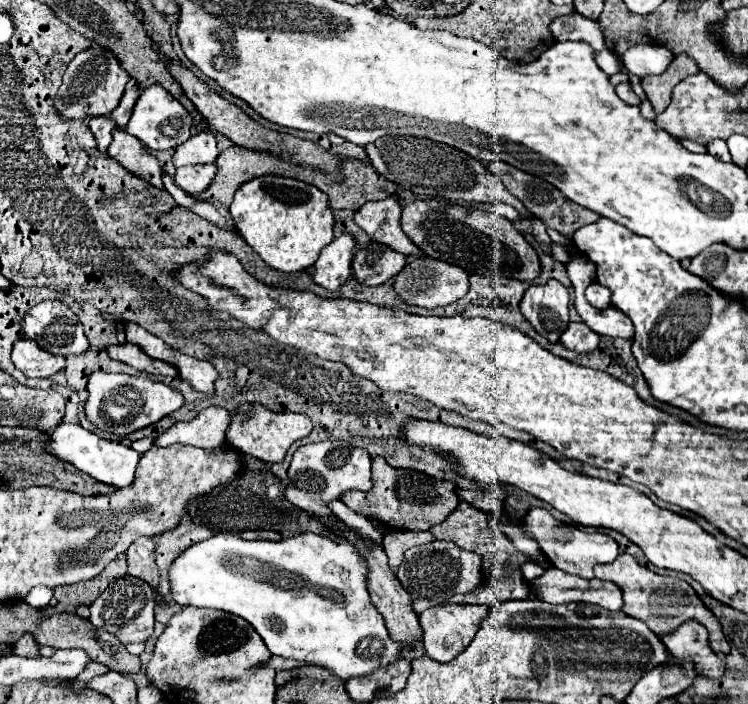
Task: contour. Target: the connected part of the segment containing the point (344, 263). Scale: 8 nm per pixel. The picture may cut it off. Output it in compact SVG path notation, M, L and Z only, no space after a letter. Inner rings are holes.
M340 234L334 238L322 252L314 264L312 280L314 284L336 292L352 274L350 264L354 258L354 238L350 234Z

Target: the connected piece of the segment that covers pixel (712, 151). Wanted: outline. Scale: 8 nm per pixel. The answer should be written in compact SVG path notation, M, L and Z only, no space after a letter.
M712 140L712 142L708 142L708 154L714 156L716 160L730 162L730 152L728 152L724 140Z

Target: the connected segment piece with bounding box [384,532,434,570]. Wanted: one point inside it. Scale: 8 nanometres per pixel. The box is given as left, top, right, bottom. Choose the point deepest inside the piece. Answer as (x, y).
(395, 543)

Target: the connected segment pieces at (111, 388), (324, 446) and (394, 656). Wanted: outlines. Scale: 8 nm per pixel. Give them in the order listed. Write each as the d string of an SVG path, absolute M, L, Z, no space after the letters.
M94 372L88 380L88 400L84 404L86 418L102 432L112 432L120 438L142 430L146 426L156 424L160 418L176 412L184 406L184 396L160 382L152 382L146 376L128 376L128 374L106 374L106 372Z
M326 440L326 442L300 446L294 452L294 458L288 468L286 498L300 510L306 510L308 514L314 514L318 518L334 518L332 510L328 508L330 500L338 498L346 490L370 490L372 488L370 466L372 466L370 454L364 452L364 448L350 446L348 442Z
M306 532L306 534L298 534L292 536L288 540L280 540L280 542L268 542L268 540L242 540L234 534L214 534L212 538L192 544L190 548L186 548L170 566L168 572L168 580L170 580L170 592L172 592L172 600L178 606L196 606L196 608L216 608L216 610L224 610L230 614L236 614L240 618L244 618L248 624L254 626L254 630L262 636L264 644L268 646L268 650L276 656L284 656L284 658L294 658L294 660L304 660L304 662L312 662L312 664L320 664L328 670L332 670L334 674L338 674L340 678L352 678L352 676L366 676L370 672L374 672L376 668L388 666L394 660L398 660L402 656L402 646L380 646L380 614L374 608L374 604L370 602L370 594L366 590L366 574L368 574L368 566L364 556L358 554L358 550L348 544L348 542L334 542L330 538Z

